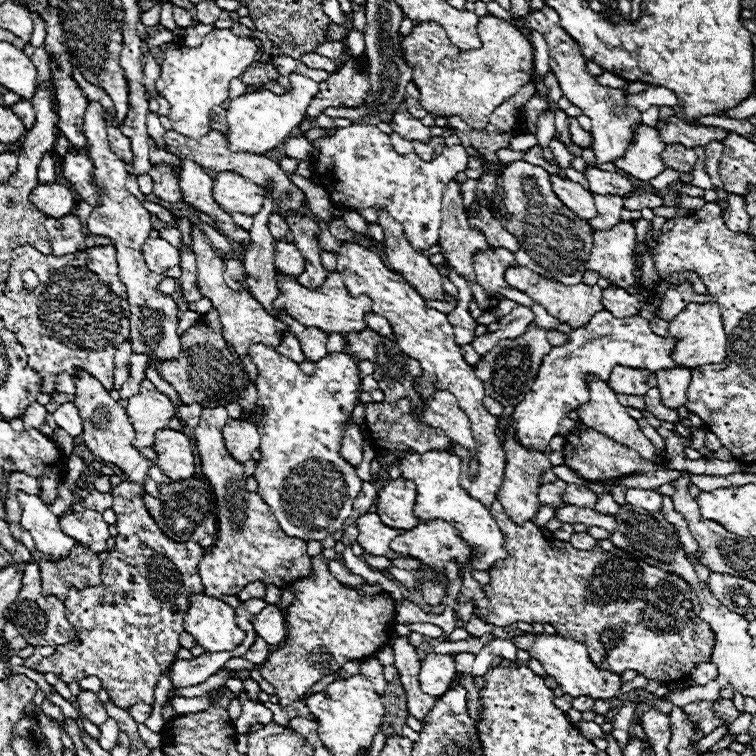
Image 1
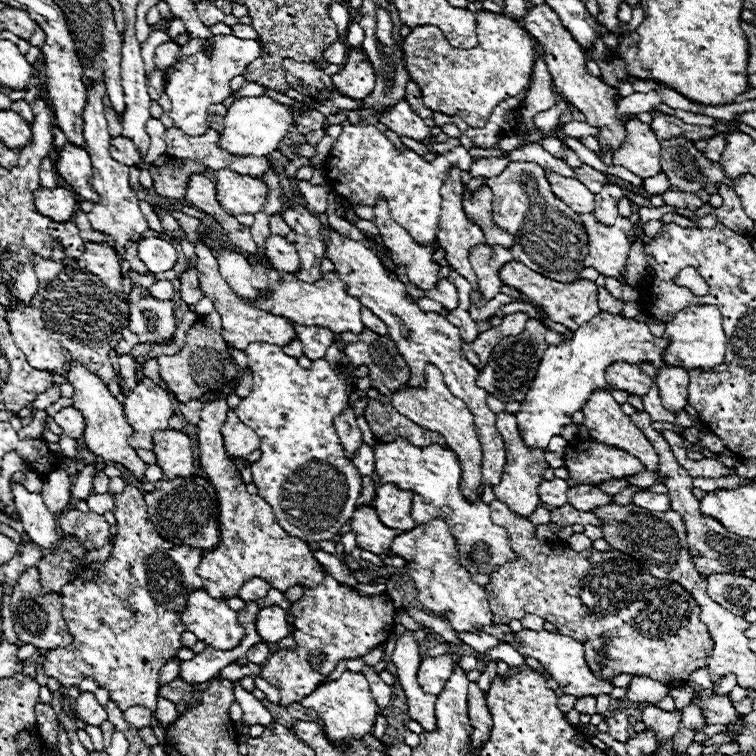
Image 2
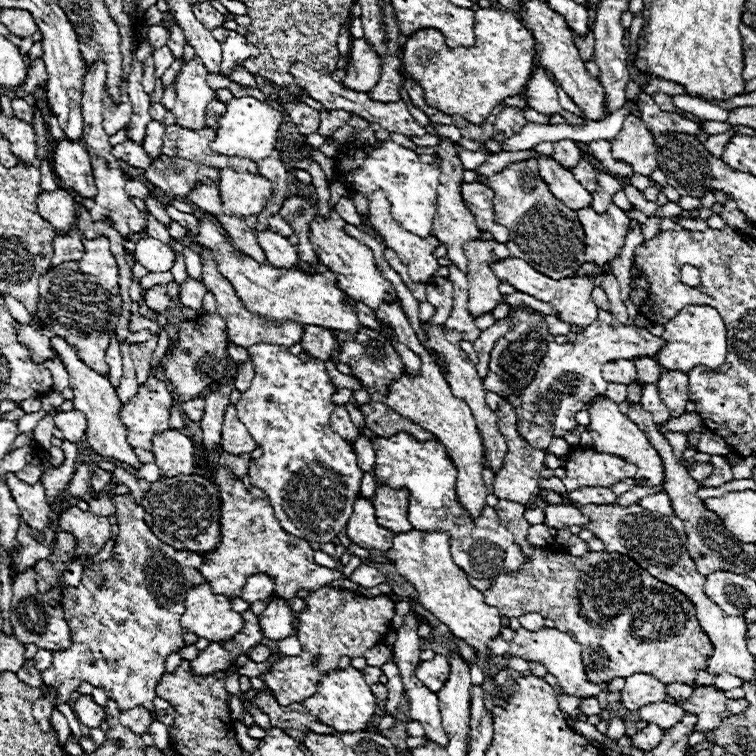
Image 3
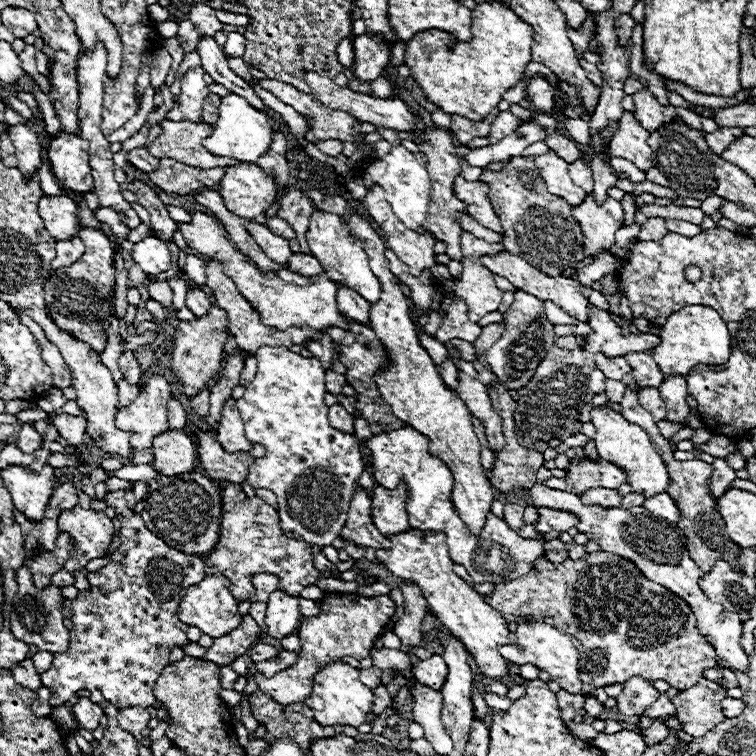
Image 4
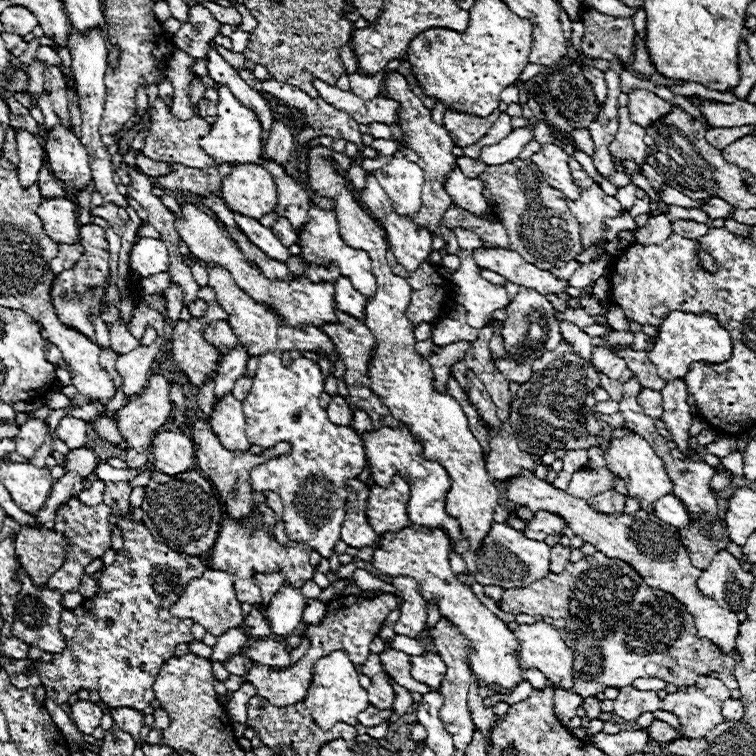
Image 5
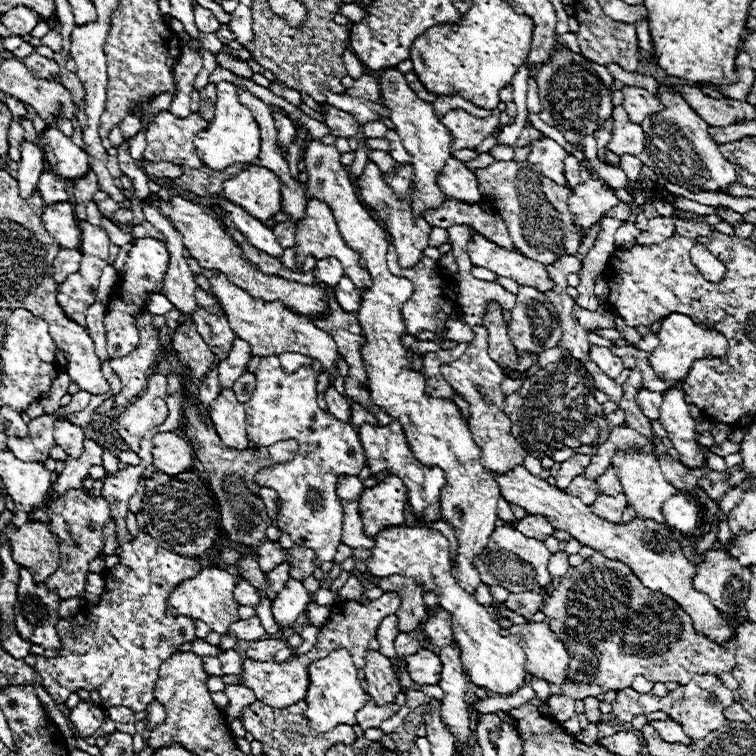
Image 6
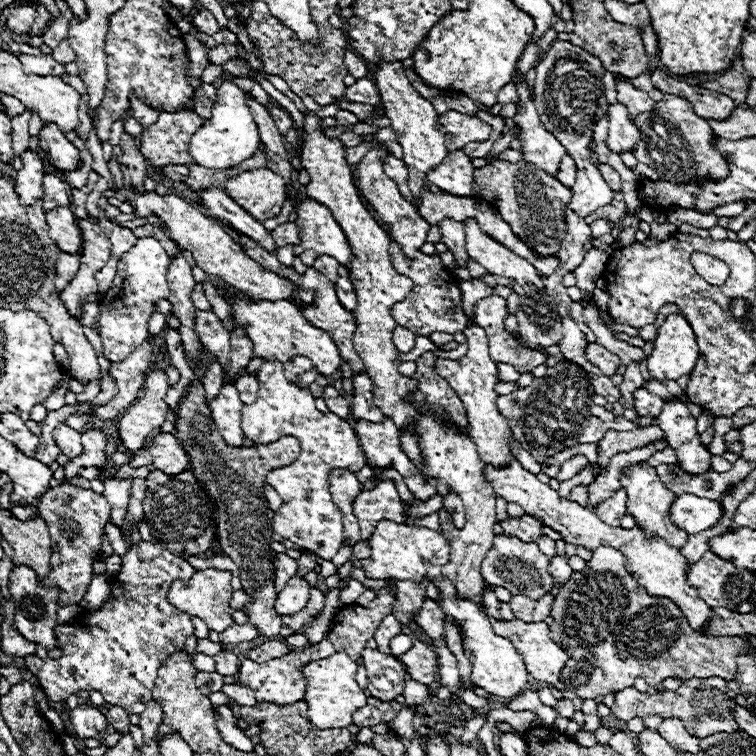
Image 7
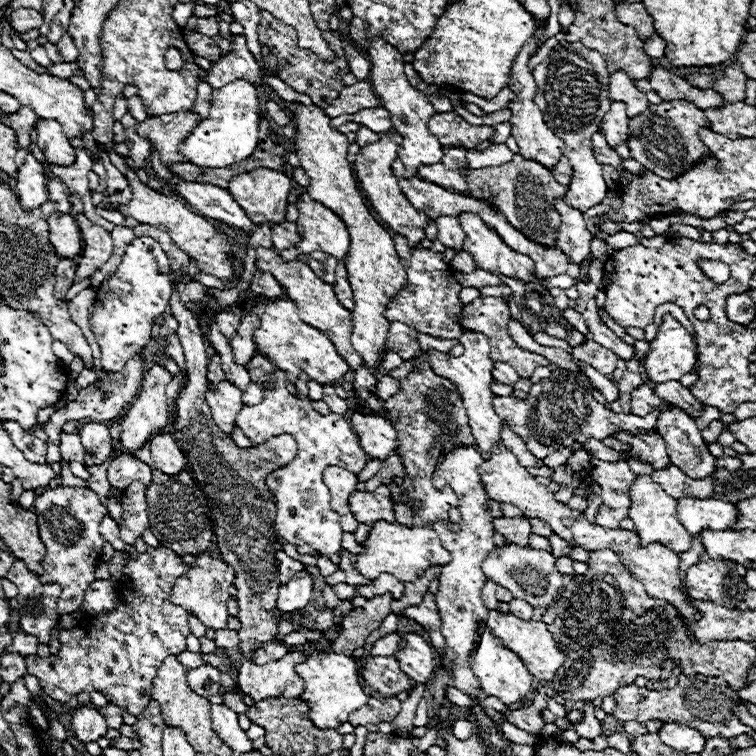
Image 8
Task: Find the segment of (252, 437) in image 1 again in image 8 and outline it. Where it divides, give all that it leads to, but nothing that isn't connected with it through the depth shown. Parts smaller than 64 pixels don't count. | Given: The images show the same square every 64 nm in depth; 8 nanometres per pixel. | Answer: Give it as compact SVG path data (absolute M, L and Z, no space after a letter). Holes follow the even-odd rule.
M228 380L220 382L214 392L210 392L210 390L206 392L206 402L212 410L214 422L228 436L232 436L232 428L236 426L236 416L238 416L240 408L244 406L240 400L240 394L242 392Z

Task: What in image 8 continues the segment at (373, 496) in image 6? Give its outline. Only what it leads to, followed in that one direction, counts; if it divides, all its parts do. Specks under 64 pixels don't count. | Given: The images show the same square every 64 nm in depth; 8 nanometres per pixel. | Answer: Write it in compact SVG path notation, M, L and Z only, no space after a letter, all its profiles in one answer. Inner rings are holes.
M380 486L374 492L354 492L350 496L350 512L358 518L358 530L354 532L356 542L364 542L370 534L370 528L378 520L394 522L394 504L388 486Z

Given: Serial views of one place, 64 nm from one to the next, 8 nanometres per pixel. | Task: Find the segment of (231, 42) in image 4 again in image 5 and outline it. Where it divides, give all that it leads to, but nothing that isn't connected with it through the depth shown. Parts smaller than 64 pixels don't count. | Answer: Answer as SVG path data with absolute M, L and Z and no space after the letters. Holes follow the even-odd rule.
M236 30L236 32L232 32L230 40L232 40L232 48L230 50L232 52L242 52L246 48L246 44L248 44L248 32Z

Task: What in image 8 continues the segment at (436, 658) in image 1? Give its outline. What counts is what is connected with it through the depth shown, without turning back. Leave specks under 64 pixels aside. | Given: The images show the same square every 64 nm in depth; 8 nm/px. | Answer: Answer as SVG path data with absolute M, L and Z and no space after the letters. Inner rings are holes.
M404 634L404 638L406 646L394 654L402 672L420 684L428 684L436 668L434 648L418 634Z

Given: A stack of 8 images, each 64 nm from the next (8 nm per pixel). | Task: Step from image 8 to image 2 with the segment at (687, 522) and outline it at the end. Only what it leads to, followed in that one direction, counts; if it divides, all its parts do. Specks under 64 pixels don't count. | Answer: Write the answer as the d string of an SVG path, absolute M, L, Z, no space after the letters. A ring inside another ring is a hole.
M638 490L632 496L632 502L636 506L640 506L640 508L650 510L650 512L666 512L666 510L670 510L668 494L654 494L650 490Z

